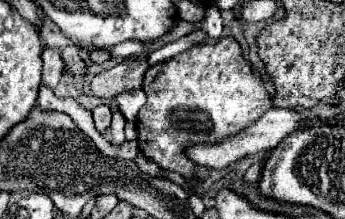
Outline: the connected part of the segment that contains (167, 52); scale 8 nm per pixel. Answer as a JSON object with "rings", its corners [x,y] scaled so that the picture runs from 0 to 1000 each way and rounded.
{"rings":[[[580,137],[580,146],[557,146],[557,155],[545,155],[545,164],[528,164],[522,183],[493,192],[493,201],[481,201],[481,210],[446,228],[446,237],[429,256],[429,292],[435,292],[435,301],[464,292],[464,283],[475,283],[475,274],[487,274],[487,265],[499,265],[499,256],[510,256],[510,247],[545,228],[545,210],[562,210],[562,201],[586,192],[591,174],[597,174],[597,164],[591,164],[586,137]]]}

